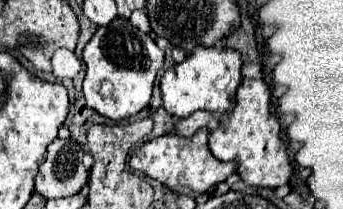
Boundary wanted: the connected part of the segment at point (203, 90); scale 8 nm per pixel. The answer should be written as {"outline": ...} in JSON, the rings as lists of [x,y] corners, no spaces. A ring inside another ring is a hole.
{"outline":[[[216,46],[194,48],[194,52],[184,62],[168,68],[160,80],[162,102],[166,112],[178,118],[186,118],[196,110],[208,110],[218,114],[232,110],[236,90],[242,84],[242,76],[240,76],[242,64],[244,62],[238,50],[216,48]]]}

